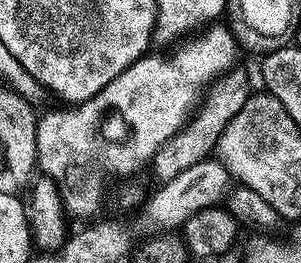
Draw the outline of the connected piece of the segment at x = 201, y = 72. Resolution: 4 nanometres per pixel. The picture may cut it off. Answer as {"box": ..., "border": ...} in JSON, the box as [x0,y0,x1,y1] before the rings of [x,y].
{"box":[103,24,237,150],"border":[[[212,24],[203,35],[195,47],[177,54],[172,61],[165,61],[161,57],[134,60],[127,66],[125,75],[115,77],[103,88],[103,101],[107,101],[110,112],[116,115],[122,112],[121,121],[128,125],[134,135],[139,136],[141,145],[149,150],[157,150],[183,129],[189,117],[187,108],[191,105],[195,88],[214,69],[221,68],[226,61],[235,57],[237,42],[226,24]]]}

